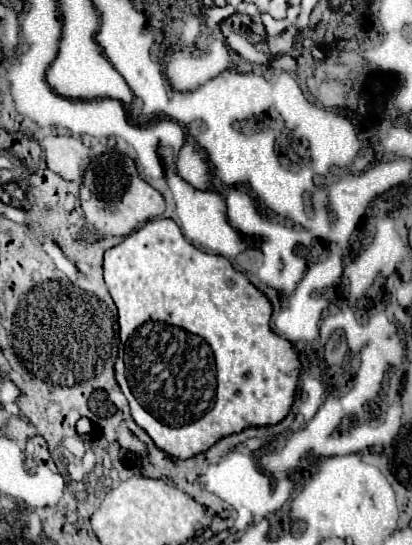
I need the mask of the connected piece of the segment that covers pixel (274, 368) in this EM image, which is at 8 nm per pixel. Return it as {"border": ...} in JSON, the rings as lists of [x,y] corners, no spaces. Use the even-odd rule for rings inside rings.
{"border":[[[150,220],[148,224],[144,224],[142,228],[138,228],[136,232],[132,232],[130,236],[126,236],[120,244],[112,246],[110,250],[104,252],[104,280],[108,286],[110,296],[116,302],[118,310],[118,325],[120,337],[120,353],[115,362],[115,378],[118,381],[124,396],[130,402],[130,412],[134,422],[146,430],[146,434],[154,440],[154,444],[168,452],[172,458],[178,460],[186,460],[192,458],[204,450],[208,450],[216,440],[220,440],[222,436],[234,434],[244,430],[246,426],[266,426],[266,424],[276,424],[280,422],[288,412],[290,406],[294,402],[294,392],[296,392],[296,382],[298,382],[298,374],[300,374],[300,360],[298,354],[294,352],[292,344],[280,336],[276,336],[270,330],[270,314],[272,314],[272,306],[266,300],[266,296],[250,284],[250,280],[242,274],[242,272],[234,272],[232,264],[224,258],[224,256],[216,256],[216,254],[206,254],[198,248],[194,248],[180,232],[180,228],[176,226],[174,220]]]}

